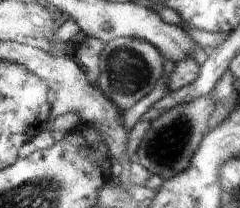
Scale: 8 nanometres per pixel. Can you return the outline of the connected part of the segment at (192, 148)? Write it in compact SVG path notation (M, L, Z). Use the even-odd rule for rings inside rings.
M207 94L202 98L195 98L190 102L185 102L170 108L151 122L150 129L146 132L140 142L136 154L140 164L151 172L152 175L161 176L165 180L184 172L191 163L192 157L200 143L209 132L209 118L214 110L214 100Z

